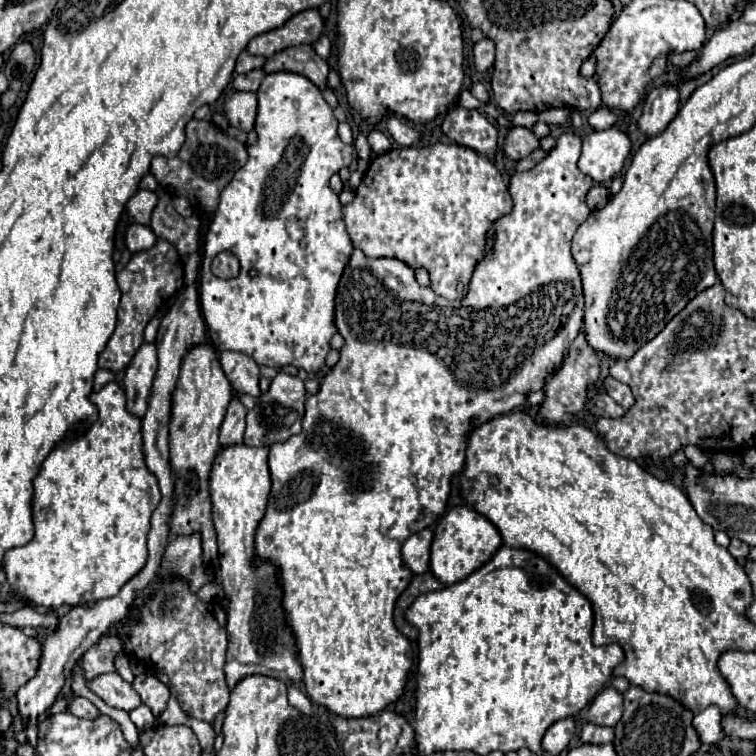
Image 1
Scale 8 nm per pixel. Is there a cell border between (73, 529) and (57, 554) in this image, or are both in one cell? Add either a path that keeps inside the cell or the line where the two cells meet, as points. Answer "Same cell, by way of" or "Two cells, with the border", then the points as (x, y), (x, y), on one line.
Same cell, by way of (63, 541)

